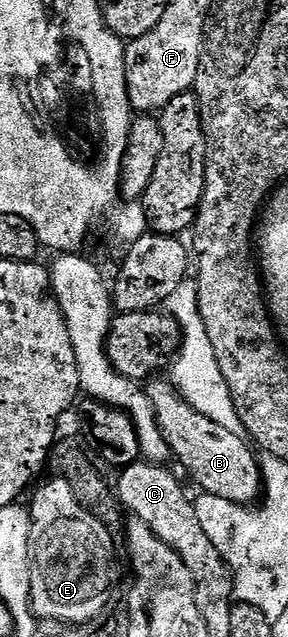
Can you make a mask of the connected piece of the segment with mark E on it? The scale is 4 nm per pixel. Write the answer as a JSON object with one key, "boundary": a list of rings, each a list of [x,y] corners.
{"boundary":[[[55,475],[52,481],[47,481],[35,493],[35,498],[29,504],[29,512],[31,514],[31,538],[29,539],[29,561],[31,563],[31,574],[29,575],[29,583],[31,584],[31,604],[30,608],[35,609],[36,618],[45,621],[93,621],[100,615],[99,612],[106,607],[111,601],[111,592],[115,589],[115,541],[111,538],[111,533],[94,517],[92,510],[88,506],[82,505],[76,495],[74,488],[70,483],[62,477]]]}

